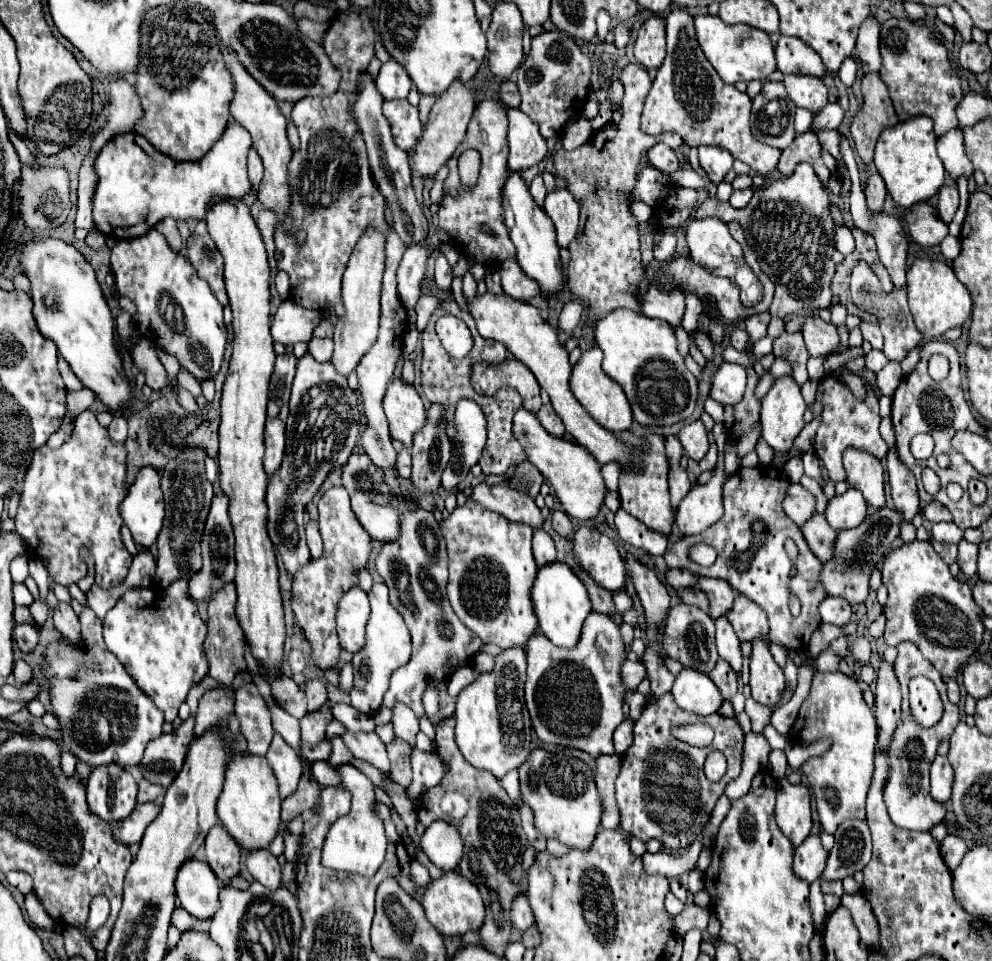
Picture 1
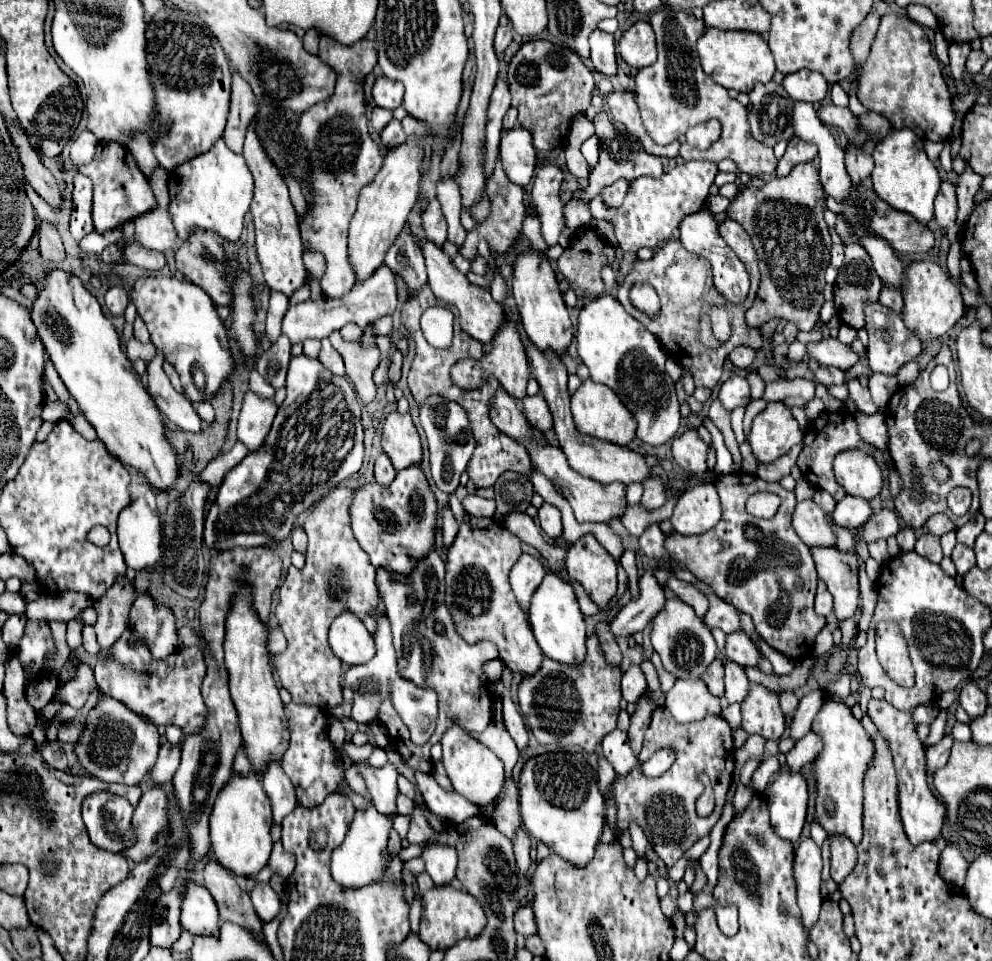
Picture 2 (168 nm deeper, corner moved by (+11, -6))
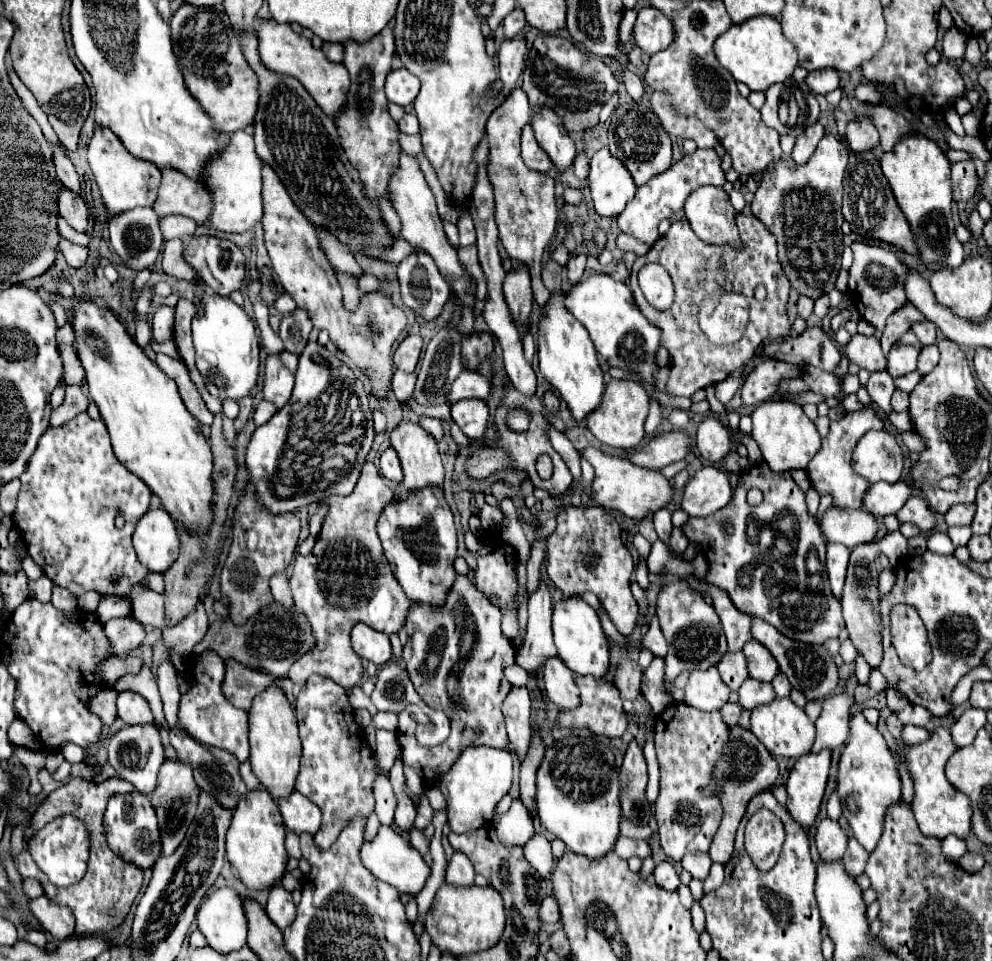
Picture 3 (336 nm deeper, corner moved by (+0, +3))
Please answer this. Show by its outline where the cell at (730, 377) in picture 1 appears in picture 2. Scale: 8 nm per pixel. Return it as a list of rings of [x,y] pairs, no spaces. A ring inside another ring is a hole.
[[[731,376],[727,382],[723,382],[721,390],[719,390],[719,400],[723,402],[723,406],[727,410],[739,408],[739,406],[747,406],[751,402],[749,396],[749,382],[741,376]]]

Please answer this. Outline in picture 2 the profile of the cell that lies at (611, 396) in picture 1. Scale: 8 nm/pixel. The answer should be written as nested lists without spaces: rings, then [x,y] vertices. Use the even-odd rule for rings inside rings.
[[[591,378],[581,384],[581,388],[571,396],[571,412],[575,428],[591,438],[599,438],[617,446],[629,446],[629,442],[635,438],[637,420],[627,410],[627,406],[619,400],[619,396],[605,384],[597,384]]]

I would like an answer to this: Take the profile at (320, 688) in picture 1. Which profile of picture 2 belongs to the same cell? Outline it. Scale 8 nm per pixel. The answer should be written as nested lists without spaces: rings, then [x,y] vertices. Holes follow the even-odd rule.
[[[337,486],[329,490],[329,494],[321,502],[315,504],[309,518],[303,524],[303,530],[307,532],[307,538],[309,538],[307,564],[303,570],[287,570],[285,580],[279,588],[279,604],[275,608],[275,614],[287,638],[287,648],[285,652],[273,656],[273,664],[275,664],[275,672],[279,674],[281,686],[291,694],[293,702],[297,704],[311,704],[311,706],[321,704],[325,708],[333,708],[343,702],[341,698],[341,660],[333,654],[327,642],[329,626],[343,612],[353,612],[359,620],[363,620],[363,616],[377,614],[377,606],[379,606],[379,590],[375,584],[377,572],[351,530],[349,506],[353,502],[353,496],[355,496],[353,486]]]

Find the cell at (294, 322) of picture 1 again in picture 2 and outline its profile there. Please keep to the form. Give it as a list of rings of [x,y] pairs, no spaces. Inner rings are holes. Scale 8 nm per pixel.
[[[387,266],[377,268],[367,280],[355,282],[353,288],[335,300],[319,298],[319,300],[305,300],[301,304],[289,306],[285,318],[283,318],[283,334],[289,336],[291,342],[305,342],[307,338],[327,338],[331,332],[339,330],[341,326],[355,322],[357,326],[365,328],[373,320],[381,316],[393,314],[397,308],[397,288],[395,288],[395,274],[389,272]]]

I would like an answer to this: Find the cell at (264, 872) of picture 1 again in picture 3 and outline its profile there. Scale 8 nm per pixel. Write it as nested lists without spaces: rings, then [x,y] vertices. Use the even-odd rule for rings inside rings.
[[[274,885],[268,895],[266,913],[284,931],[296,917],[296,905],[292,901],[292,893],[286,891],[282,885]]]

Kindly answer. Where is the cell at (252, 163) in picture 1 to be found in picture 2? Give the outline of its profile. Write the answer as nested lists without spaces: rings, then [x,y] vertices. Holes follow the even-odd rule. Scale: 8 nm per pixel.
[[[233,70],[233,92],[231,92],[231,114],[225,128],[225,142],[231,150],[241,154],[245,132],[251,126],[255,114],[255,98],[249,84],[241,78],[239,72]]]

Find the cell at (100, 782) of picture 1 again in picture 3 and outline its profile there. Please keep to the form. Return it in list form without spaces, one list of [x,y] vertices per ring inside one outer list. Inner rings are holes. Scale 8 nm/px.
[[[140,793],[112,795],[112,799],[108,799],[108,807],[104,813],[104,831],[106,831],[108,847],[118,857],[138,865],[140,869],[154,867],[156,859],[160,857],[160,835],[158,835],[156,813],[146,795]]]

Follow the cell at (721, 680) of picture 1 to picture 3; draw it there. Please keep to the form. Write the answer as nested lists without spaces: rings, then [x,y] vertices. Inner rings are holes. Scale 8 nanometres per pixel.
[[[728,651],[728,653],[724,655],[724,659],[720,659],[720,663],[718,663],[718,671],[720,671],[722,681],[736,693],[738,687],[740,687],[740,685],[744,683],[744,679],[748,677],[744,653],[742,653],[742,651],[738,651],[738,653]]]

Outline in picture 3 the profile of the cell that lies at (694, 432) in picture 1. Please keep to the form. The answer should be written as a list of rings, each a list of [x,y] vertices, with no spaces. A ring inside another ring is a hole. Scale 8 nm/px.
[[[706,417],[700,425],[698,425],[698,433],[696,433],[696,447],[700,451],[700,455],[704,459],[708,459],[710,463],[720,461],[730,449],[730,439],[728,439],[728,431],[724,429],[724,425],[714,419],[714,417]]]

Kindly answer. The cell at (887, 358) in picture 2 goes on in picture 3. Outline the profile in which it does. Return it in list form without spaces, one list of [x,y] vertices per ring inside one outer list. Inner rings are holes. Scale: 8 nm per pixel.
[[[906,331],[900,341],[896,341],[888,353],[888,373],[892,377],[906,375],[916,369],[916,359],[922,351],[920,339],[912,331]]]

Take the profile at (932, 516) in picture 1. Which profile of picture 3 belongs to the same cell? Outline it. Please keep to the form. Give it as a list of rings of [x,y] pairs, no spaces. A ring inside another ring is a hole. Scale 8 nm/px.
[[[954,505],[948,509],[948,513],[944,515],[948,527],[960,527],[960,525],[970,525],[974,519],[974,511],[976,505]]]

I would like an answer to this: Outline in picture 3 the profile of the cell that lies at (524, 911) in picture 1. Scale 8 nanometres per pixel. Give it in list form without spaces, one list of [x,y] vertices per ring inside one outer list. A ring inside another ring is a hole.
[[[546,897],[540,905],[540,921],[546,925],[554,925],[560,921],[560,911],[558,911],[558,903],[554,897]]]

